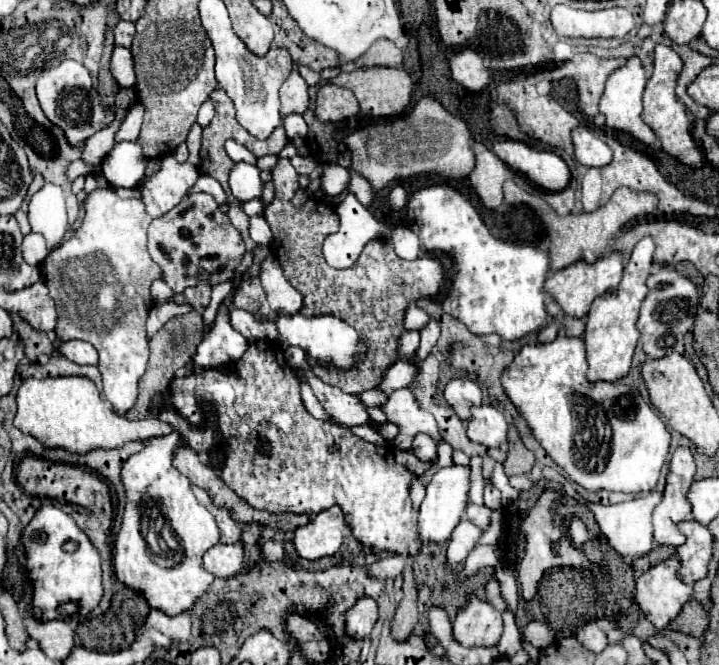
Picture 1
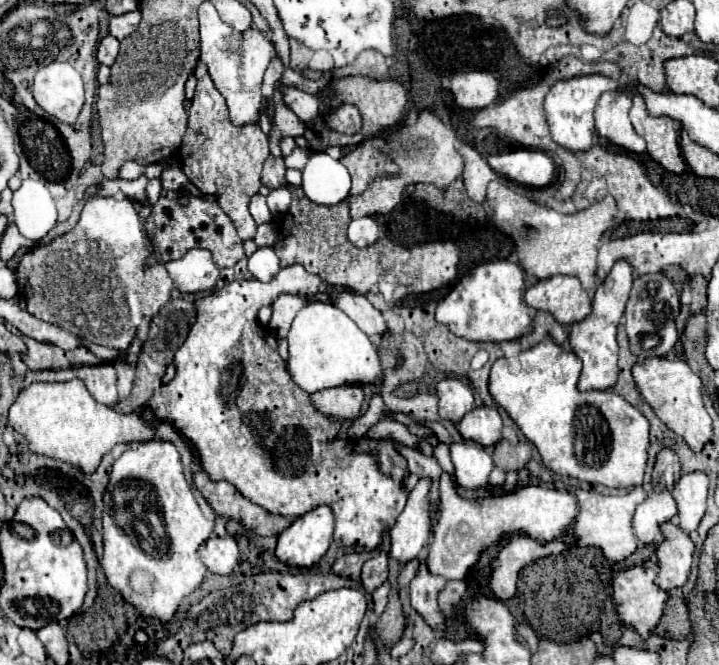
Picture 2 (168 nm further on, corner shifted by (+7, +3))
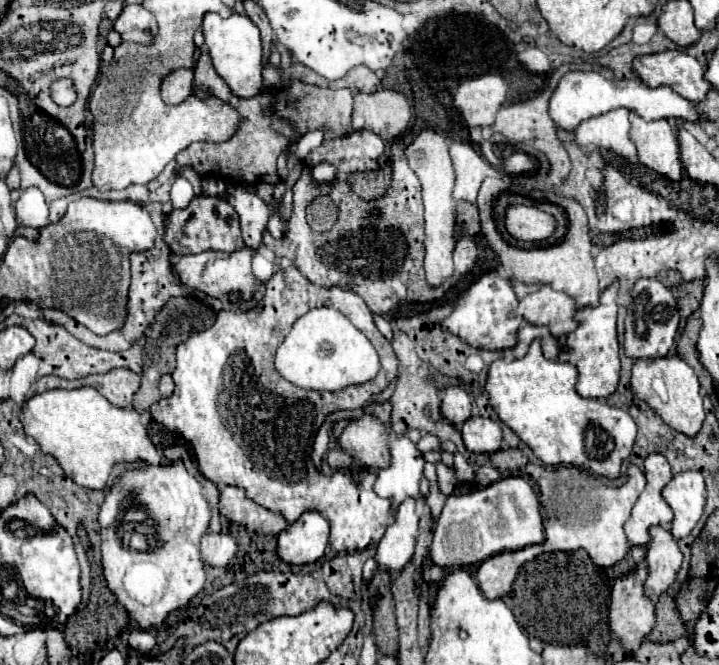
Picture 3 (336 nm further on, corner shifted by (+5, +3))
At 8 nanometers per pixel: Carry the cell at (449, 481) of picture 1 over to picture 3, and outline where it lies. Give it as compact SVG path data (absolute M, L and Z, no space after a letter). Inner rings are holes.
M406 498L396 512L396 522L388 526L384 538L378 544L376 560L380 568L386 568L388 572L402 570L414 556L416 536L418 536L416 500Z

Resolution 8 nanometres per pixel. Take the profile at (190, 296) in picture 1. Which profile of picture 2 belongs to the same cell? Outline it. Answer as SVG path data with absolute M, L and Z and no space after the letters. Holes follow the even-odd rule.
M200 248L188 250L180 260L168 262L166 270L182 294L210 290L220 276L220 266L212 260L212 254Z

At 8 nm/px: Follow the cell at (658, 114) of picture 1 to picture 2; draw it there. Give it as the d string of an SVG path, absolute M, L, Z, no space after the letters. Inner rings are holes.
M634 94L632 98L634 98L632 100L634 104L632 104L630 120L632 120L632 126L636 128L636 134L644 136L650 158L658 162L664 170L680 174L686 168L686 164L680 152L678 132L674 130L674 120L666 116L650 118L646 112L644 98L640 94Z

